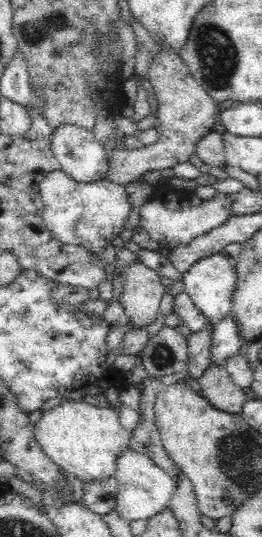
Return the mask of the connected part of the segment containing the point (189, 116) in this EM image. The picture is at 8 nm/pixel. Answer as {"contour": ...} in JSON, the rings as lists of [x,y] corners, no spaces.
{"contour":[[[163,47],[160,53],[150,63],[148,69],[150,81],[156,91],[158,101],[158,120],[155,124],[155,134],[157,139],[151,145],[134,150],[117,149],[109,155],[106,177],[115,183],[127,185],[133,180],[141,180],[141,176],[146,171],[155,169],[169,169],[177,163],[187,163],[195,155],[195,147],[199,141],[208,137],[214,130],[215,117],[217,117],[218,106],[213,98],[191,77],[186,63],[181,59],[179,53],[174,53],[172,49]]]}

